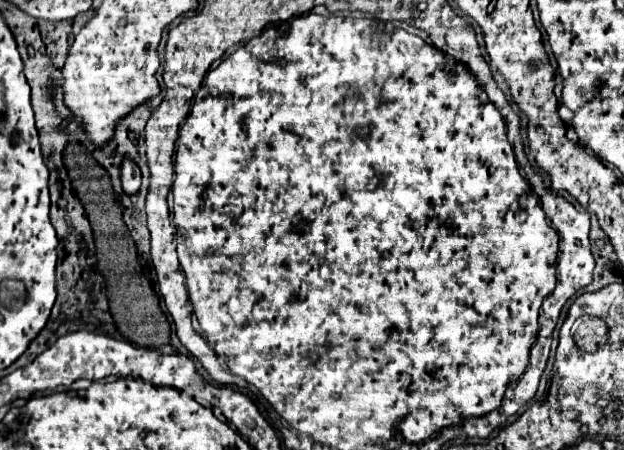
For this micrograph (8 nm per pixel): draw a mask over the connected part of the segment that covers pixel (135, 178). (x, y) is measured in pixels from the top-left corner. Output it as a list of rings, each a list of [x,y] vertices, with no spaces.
[[[130,159],[122,163],[122,187],[128,195],[136,195],[140,191],[140,169]]]

